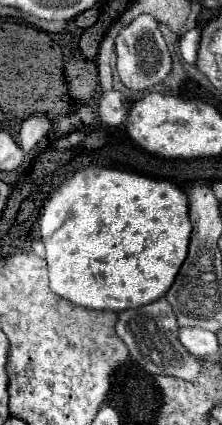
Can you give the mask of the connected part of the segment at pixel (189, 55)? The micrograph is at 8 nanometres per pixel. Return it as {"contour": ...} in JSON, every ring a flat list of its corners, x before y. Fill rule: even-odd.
{"contour":[[191,29,191,31,187,31,181,37,181,41,179,41,179,53,183,55,183,61,187,61,187,63,195,63,197,61,199,39,201,39,201,29]]}

